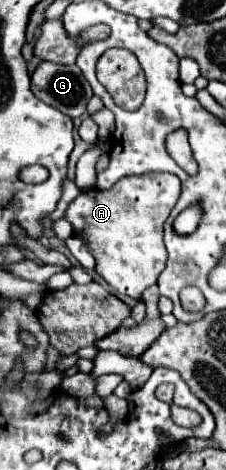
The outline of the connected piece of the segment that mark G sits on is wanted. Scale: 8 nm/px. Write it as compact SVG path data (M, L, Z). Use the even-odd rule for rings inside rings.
M43 61L33 77L31 91L47 105L59 109L71 119L85 113L93 91L77 65L55 65Z

